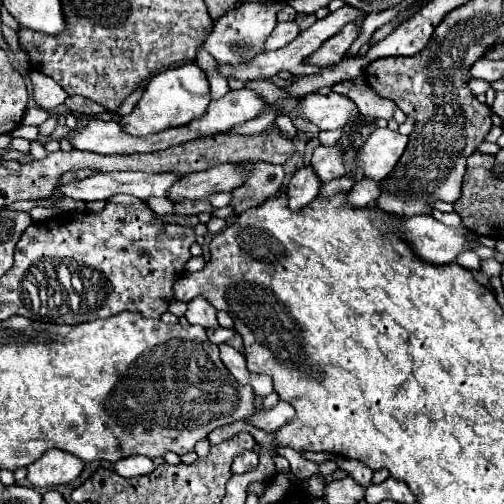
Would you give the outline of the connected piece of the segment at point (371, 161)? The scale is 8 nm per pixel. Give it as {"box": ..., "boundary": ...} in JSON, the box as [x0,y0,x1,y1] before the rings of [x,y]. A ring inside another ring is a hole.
{"box":[356,127,408,181],"boundary":[[[388,127],[374,129],[368,141],[360,147],[356,167],[362,169],[366,177],[374,181],[382,181],[400,161],[406,145],[408,145],[406,135],[400,135],[398,131],[390,131]]]}

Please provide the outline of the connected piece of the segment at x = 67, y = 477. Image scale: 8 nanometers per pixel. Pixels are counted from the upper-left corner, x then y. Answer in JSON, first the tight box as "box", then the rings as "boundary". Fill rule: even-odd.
{"box":[28,449,82,489],"boundary":[[[48,449],[38,461],[34,461],[34,465],[28,467],[28,481],[38,489],[66,485],[78,479],[82,471],[82,459],[60,449]]]}

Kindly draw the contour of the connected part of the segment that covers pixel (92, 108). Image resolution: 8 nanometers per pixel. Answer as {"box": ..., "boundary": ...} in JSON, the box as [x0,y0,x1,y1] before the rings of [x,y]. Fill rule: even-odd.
{"box":[64,95,104,115],"boundary":[[[78,95],[68,97],[68,99],[64,101],[64,105],[66,105],[70,111],[80,111],[80,113],[86,113],[86,115],[98,115],[98,113],[102,113],[102,109],[104,109],[102,105],[92,103],[90,99],[78,97]]]}

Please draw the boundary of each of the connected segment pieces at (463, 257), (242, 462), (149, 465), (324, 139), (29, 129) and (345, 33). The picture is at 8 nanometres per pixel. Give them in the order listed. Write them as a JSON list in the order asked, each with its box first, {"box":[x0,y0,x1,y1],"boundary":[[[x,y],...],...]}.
[{"box":[456,251,480,271],"boundary":[[[474,251],[460,253],[456,263],[460,263],[462,267],[466,267],[466,269],[470,269],[470,271],[480,271],[480,257],[478,257]]]},{"box":[232,451,258,475],"boundary":[[[254,451],[242,453],[242,455],[238,455],[238,457],[234,459],[234,463],[232,463],[232,473],[234,473],[234,475],[246,473],[246,471],[250,471],[250,469],[256,469],[256,465],[258,465],[258,455],[256,455]]]},{"box":[114,455,156,477],"boundary":[[[134,455],[134,457],[126,457],[118,463],[114,463],[114,471],[122,477],[142,477],[142,475],[148,475],[156,469],[154,461],[148,459],[148,457],[142,457],[142,455]]]},{"box":[318,128,346,147],"boundary":[[[344,128],[335,130],[323,130],[320,131],[318,135],[318,140],[320,145],[324,145],[326,147],[332,147],[332,145],[335,145],[337,140],[339,140],[340,137],[345,133],[346,130]]]},{"box":[8,125,38,141],"boundary":[[[22,125],[22,127],[16,127],[14,131],[11,131],[8,133],[12,138],[24,138],[24,139],[30,139],[30,141],[34,141],[36,137],[38,137],[38,129],[36,129],[36,126],[26,126]]]},{"box":[308,23,360,67],"boundary":[[[356,23],[344,25],[340,29],[340,33],[336,33],[328,41],[324,41],[322,47],[308,57],[308,63],[320,65],[320,67],[330,67],[330,65],[340,63],[346,57],[346,51],[350,49],[350,45],[358,39],[358,35],[360,35],[360,25],[356,25]]]}]

